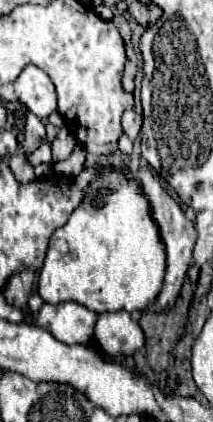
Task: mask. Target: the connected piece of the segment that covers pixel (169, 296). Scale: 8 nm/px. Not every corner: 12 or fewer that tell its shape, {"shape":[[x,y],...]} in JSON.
{"shape":[[139,169],[153,219],[167,249],[167,273],[157,297],[175,305],[191,265],[197,229],[181,207]]}

